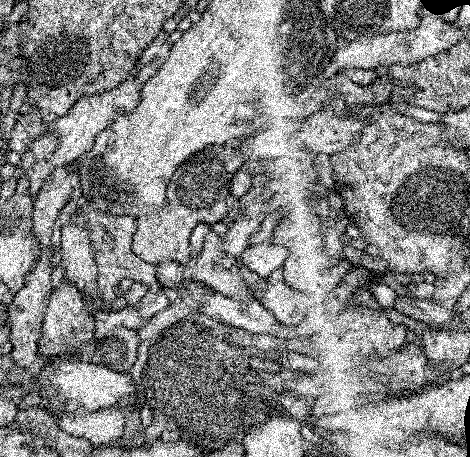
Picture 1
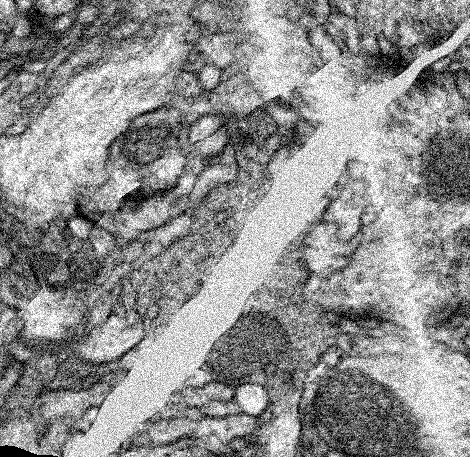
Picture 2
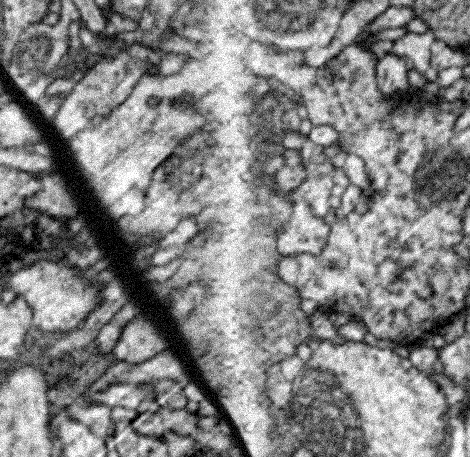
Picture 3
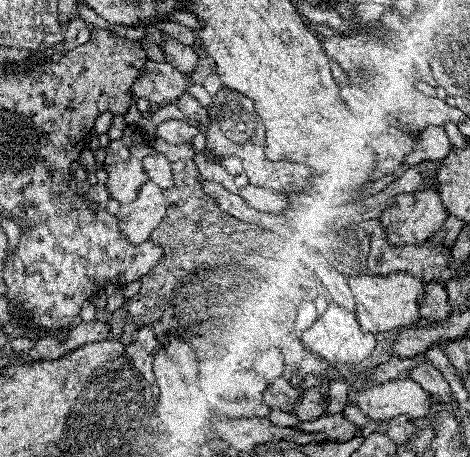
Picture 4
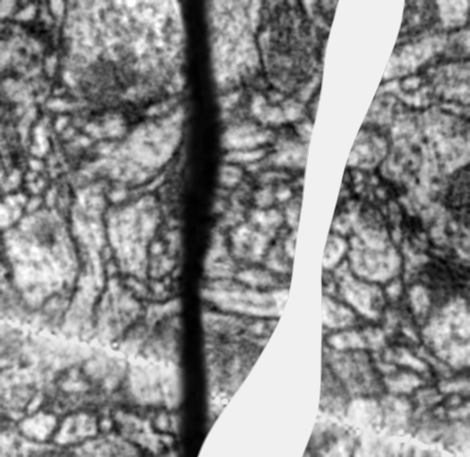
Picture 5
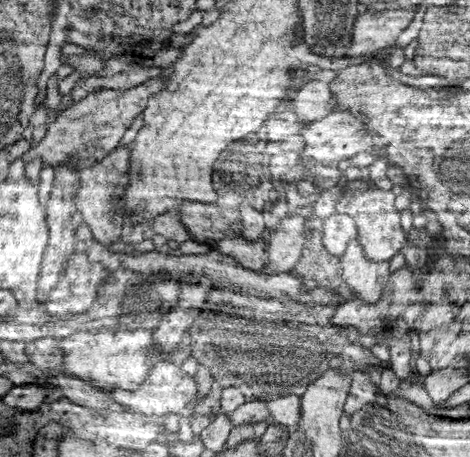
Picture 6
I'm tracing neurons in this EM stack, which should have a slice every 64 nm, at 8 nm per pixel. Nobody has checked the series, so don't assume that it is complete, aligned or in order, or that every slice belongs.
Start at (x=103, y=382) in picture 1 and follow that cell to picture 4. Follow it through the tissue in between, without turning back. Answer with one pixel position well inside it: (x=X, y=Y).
(x=376, y=303)

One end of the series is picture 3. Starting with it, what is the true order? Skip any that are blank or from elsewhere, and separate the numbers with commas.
3, 2, 4, 6, 5, 1

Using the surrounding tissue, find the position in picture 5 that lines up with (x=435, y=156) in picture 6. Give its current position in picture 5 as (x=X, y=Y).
(x=443, y=190)

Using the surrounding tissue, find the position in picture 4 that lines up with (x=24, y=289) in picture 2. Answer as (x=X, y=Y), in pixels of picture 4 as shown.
(x=384, y=254)

